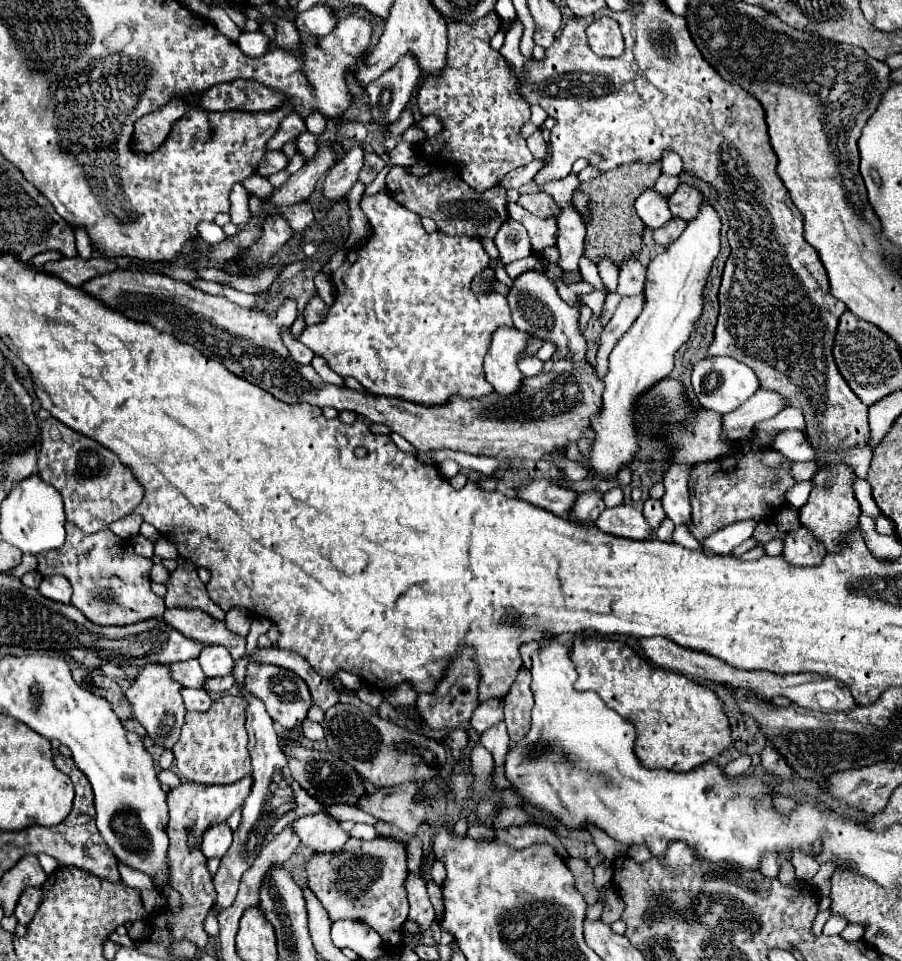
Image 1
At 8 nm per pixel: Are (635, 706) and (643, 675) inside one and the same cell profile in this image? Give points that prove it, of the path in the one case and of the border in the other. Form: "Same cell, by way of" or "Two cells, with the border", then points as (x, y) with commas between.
Same cell, by way of (642, 700)

